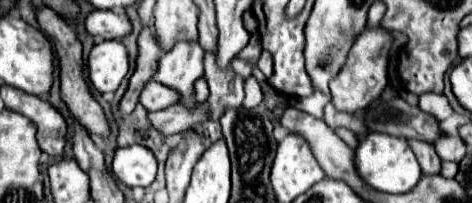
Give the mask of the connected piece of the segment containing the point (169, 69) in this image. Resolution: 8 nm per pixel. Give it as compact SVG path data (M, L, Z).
M197 42L177 44L171 52L161 56L155 82L165 84L179 94L179 104L185 108L195 108L195 80L203 76L203 48Z

